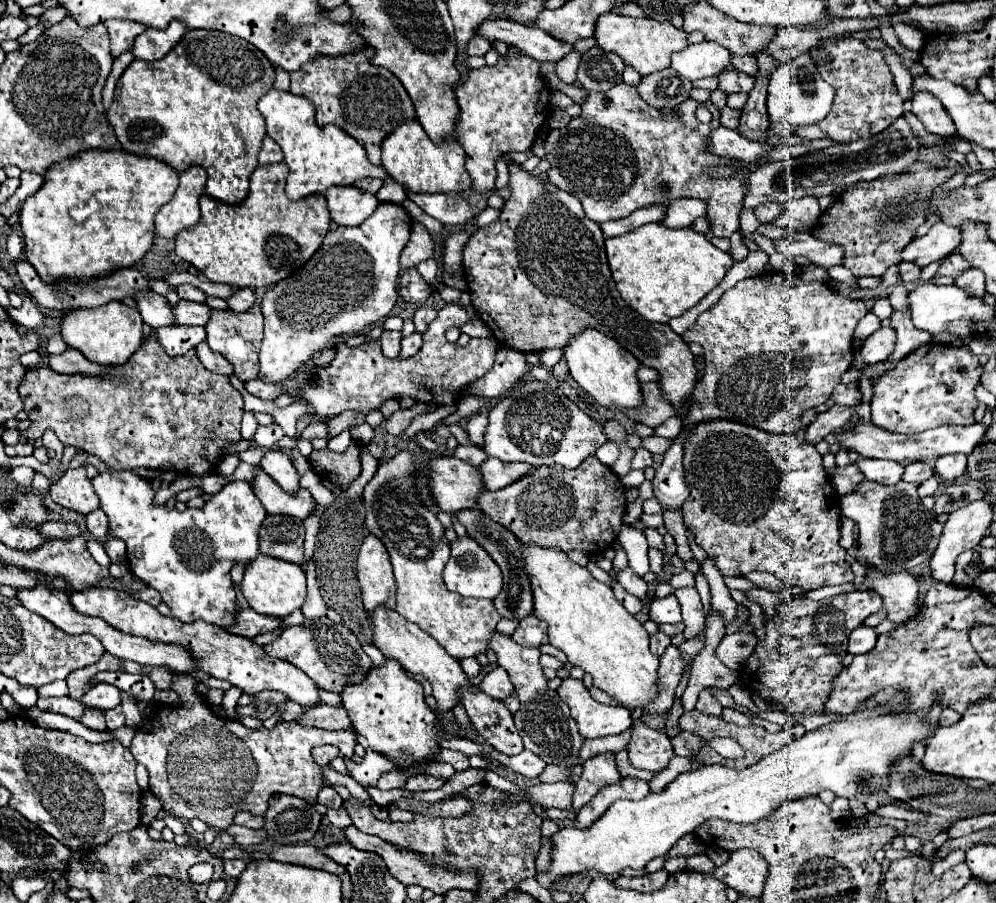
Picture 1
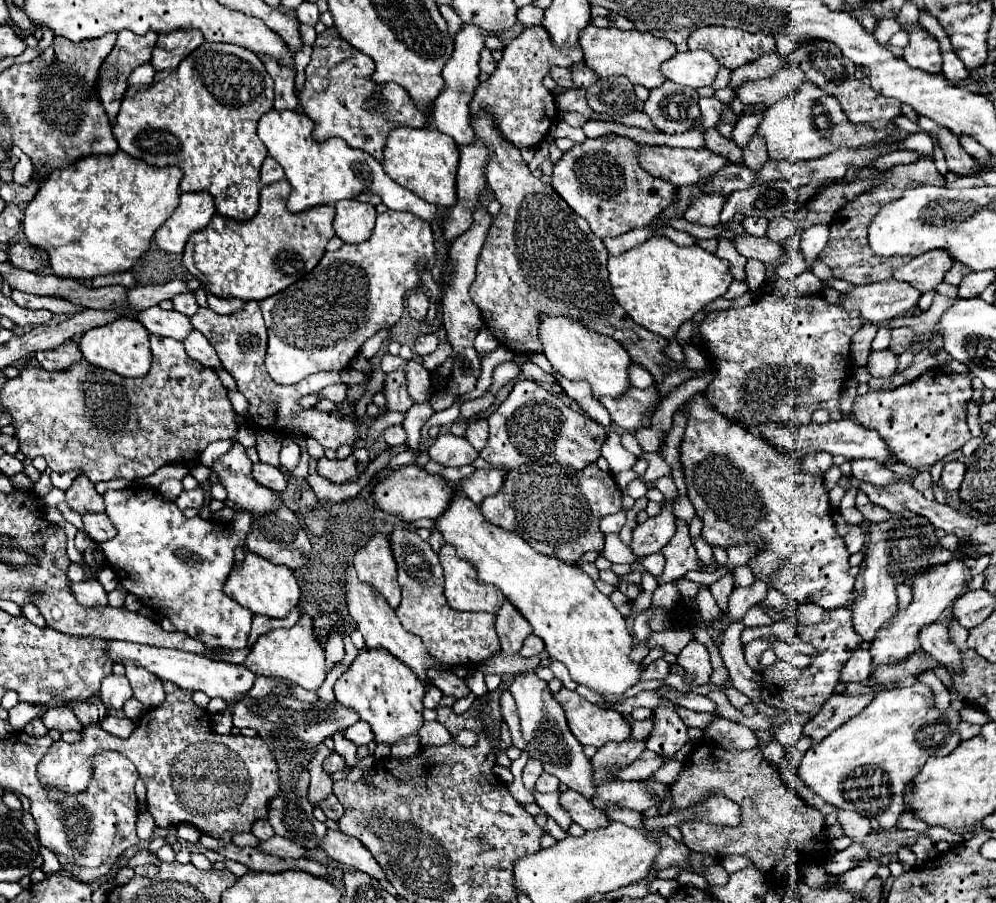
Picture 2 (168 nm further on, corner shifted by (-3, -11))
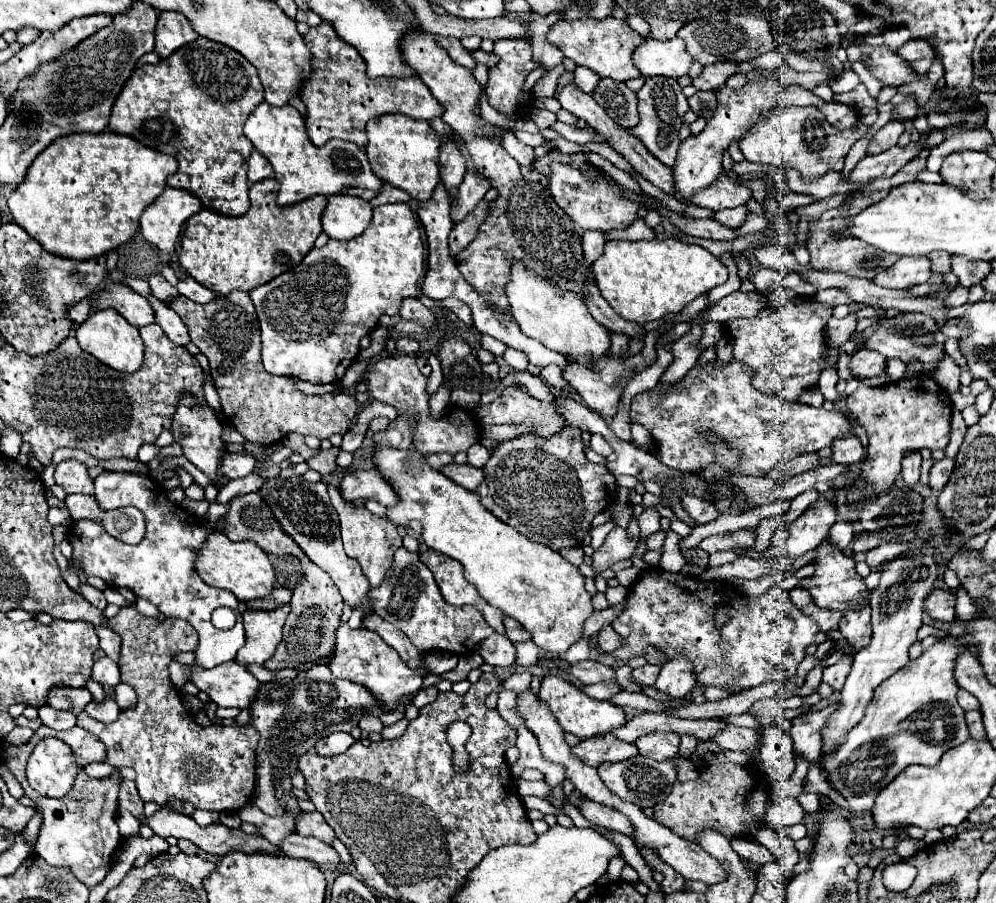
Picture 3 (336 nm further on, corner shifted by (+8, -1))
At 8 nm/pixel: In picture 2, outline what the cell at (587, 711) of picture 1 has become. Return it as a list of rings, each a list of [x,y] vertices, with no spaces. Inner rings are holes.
[[[565,687],[553,697],[565,709],[569,729],[581,745],[601,749],[609,741],[623,741],[631,735],[631,725],[615,709],[601,709]]]

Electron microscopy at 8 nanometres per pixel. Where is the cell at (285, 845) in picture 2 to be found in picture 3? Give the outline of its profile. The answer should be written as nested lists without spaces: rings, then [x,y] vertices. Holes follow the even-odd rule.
[[[296,831],[288,833],[288,837],[284,837],[280,849],[284,855],[308,859],[308,861],[314,861],[324,867],[336,867],[340,863],[334,847],[330,847],[318,839],[312,839],[312,837],[302,837]]]

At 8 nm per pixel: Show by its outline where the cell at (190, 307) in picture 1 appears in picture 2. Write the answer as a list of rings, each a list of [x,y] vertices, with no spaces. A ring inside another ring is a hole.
[[[149,307],[137,315],[137,321],[151,333],[159,337],[171,337],[183,341],[185,335],[193,329],[189,317],[179,315],[177,311],[163,311],[161,307]]]

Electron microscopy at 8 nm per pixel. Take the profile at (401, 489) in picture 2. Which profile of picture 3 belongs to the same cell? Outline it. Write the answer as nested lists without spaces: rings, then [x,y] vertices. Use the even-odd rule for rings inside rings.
[[[376,467],[348,473],[340,483],[340,495],[344,497],[344,501],[374,499],[384,507],[392,507],[400,501],[396,489],[392,489],[392,485],[382,477],[382,473]]]

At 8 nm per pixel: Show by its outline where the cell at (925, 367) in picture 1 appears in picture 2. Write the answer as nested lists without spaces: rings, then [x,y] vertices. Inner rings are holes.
[[[929,369],[915,381],[891,391],[869,391],[855,399],[853,417],[867,429],[879,431],[897,463],[913,469],[929,467],[955,449],[961,449],[971,433],[965,421],[965,405],[973,397],[973,375],[947,375],[941,369]]]

